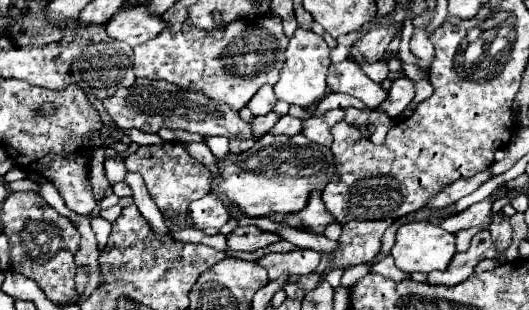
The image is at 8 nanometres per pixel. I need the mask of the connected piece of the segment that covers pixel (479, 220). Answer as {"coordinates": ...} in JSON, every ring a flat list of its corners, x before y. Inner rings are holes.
{"coordinates":[[485,198,485,200,469,206,465,212,455,214,451,218,445,218,441,222,441,226,451,234,455,234,459,230,465,230,465,228,475,228,475,226,489,230,489,226,491,226,491,216,489,214,491,214,491,202,489,202,489,198]]}

